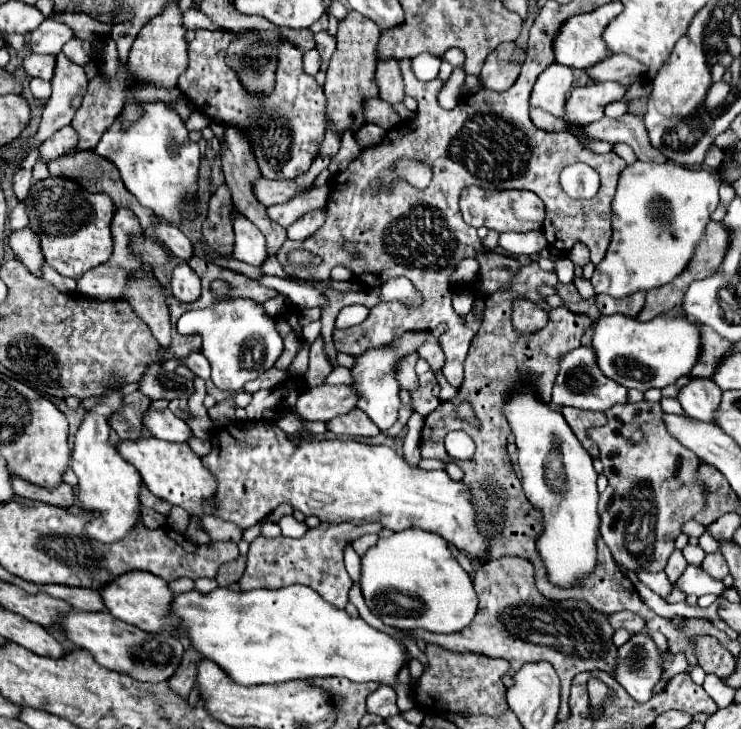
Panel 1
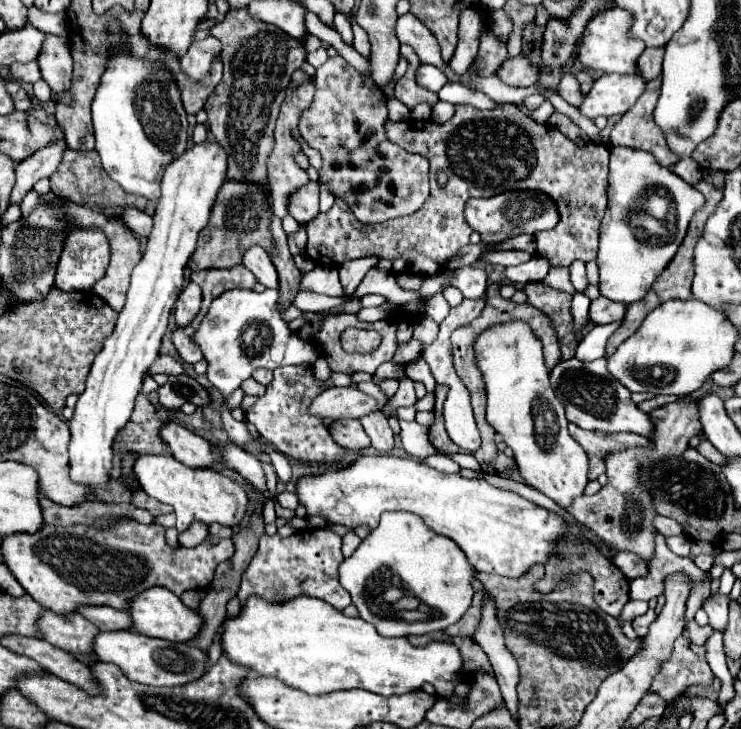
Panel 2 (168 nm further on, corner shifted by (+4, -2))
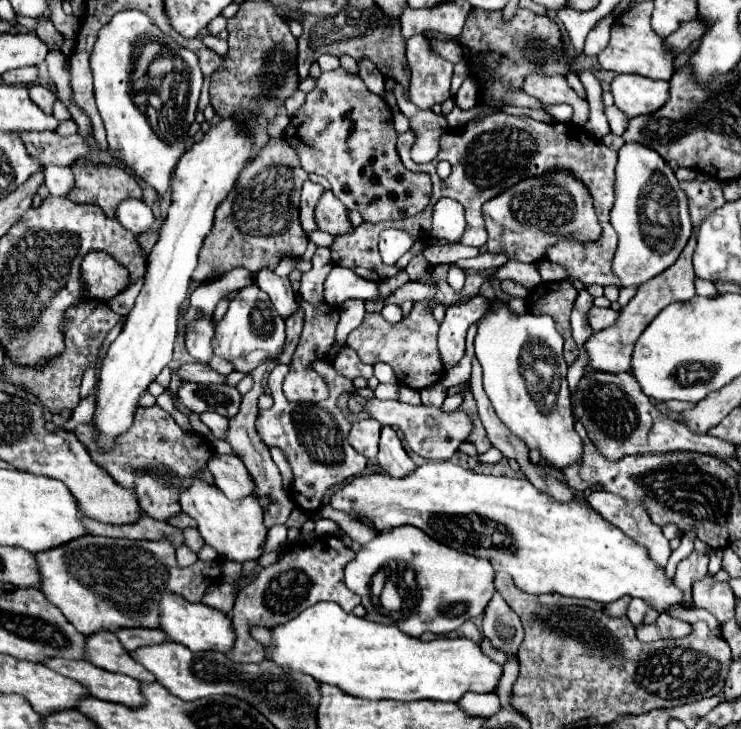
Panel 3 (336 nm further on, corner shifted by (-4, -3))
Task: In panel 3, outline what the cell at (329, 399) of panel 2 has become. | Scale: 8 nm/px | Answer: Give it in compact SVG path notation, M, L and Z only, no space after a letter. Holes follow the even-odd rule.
M371 398L365 404L365 412L369 412L371 418L379 420L381 424L401 428L409 448L415 454L423 458L431 458L431 460L449 460L473 432L473 418L461 408L453 412L445 412L441 406L425 406L425 404L411 406L411 404L403 404L397 400Z

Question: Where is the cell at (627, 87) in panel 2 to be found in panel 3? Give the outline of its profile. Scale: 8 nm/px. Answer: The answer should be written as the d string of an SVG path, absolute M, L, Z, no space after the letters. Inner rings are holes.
M619 74L611 84L615 106L629 118L657 112L669 96L669 84L637 74Z

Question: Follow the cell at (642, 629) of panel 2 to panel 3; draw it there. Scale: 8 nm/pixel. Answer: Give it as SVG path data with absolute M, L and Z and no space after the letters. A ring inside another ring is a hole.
M661 614L655 624L649 626L639 626L637 628L637 638L641 642L653 642L659 638L683 638L691 632L691 626L679 618L673 618L669 614Z

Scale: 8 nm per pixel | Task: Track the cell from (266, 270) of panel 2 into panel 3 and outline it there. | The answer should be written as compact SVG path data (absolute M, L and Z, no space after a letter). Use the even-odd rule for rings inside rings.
M261 270L255 276L255 282L259 288L263 288L263 292L269 294L275 310L279 312L279 316L283 320L287 316L291 316L291 312L295 312L295 308L299 308L295 302L295 296L293 296L293 288L287 278L275 276L271 270Z

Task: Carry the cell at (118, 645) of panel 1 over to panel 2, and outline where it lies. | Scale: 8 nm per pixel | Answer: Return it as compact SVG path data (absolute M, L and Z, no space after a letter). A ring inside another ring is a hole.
M131 629L101 631L93 639L93 653L97 655L99 661L117 665L123 671L123 675L127 675L127 679L153 687L163 687L163 685L173 687L199 679L203 675L203 665L207 659L207 653L195 647L187 647L185 643L171 643L165 639L147 637Z

